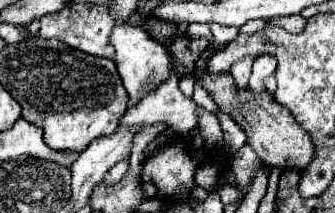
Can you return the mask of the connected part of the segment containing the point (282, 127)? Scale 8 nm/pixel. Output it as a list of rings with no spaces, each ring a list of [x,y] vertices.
[[[204,68],[204,88],[218,104],[218,110],[228,114],[240,128],[244,128],[248,136],[248,146],[254,148],[258,158],[268,166],[286,166],[286,168],[300,168],[304,170],[314,156],[314,146],[310,142],[310,136],[298,128],[298,122],[286,108],[282,108],[268,90],[260,94],[252,94],[250,88],[236,88],[232,76],[226,72],[224,76],[210,76]]]

